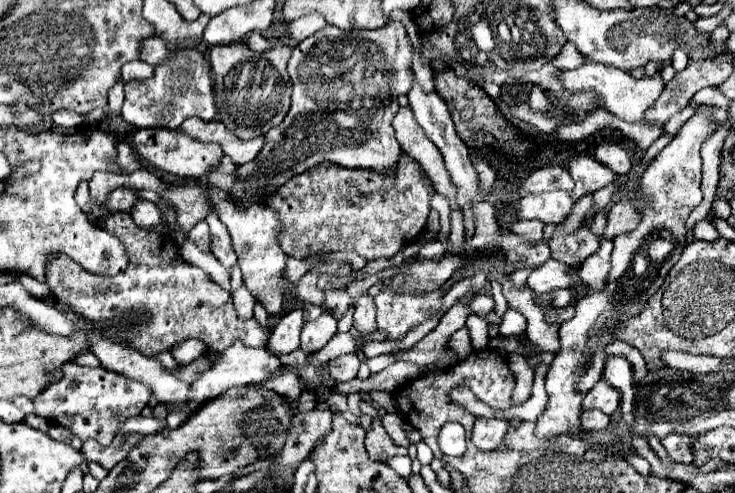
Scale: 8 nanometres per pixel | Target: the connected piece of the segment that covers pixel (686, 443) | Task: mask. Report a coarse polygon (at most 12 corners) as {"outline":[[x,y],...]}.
{"outline":[[679,434],[663,438],[661,444],[675,462],[693,460],[695,436]]}

